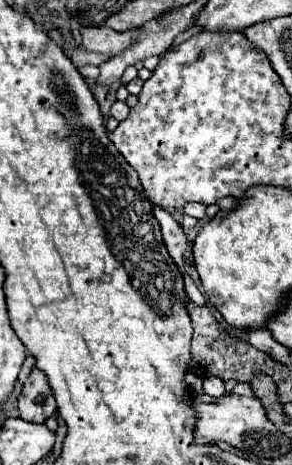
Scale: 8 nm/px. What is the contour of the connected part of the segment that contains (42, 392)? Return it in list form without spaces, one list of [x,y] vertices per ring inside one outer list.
[[[32,369],[28,379],[24,381],[22,393],[18,397],[18,409],[20,417],[28,423],[44,423],[56,413],[54,393],[40,369]]]

